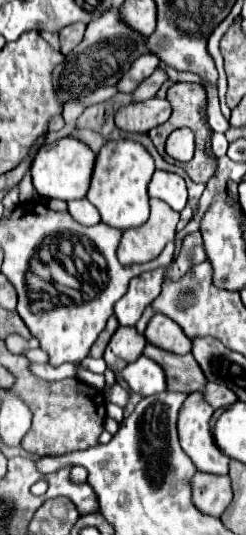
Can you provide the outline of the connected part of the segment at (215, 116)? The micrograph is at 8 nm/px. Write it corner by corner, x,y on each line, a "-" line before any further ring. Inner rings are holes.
207,87
207,95
209,95
209,125
211,125
211,129
215,133
225,133
229,129
229,121
219,111
217,89
215,87

